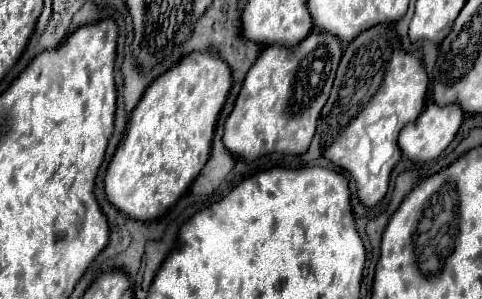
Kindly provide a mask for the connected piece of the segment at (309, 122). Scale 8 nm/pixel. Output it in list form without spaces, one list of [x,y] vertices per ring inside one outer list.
[[[313,31],[295,47],[265,47],[249,69],[237,103],[225,121],[225,147],[247,161],[273,151],[287,155],[305,153],[329,97],[339,59],[341,43],[327,31]]]

